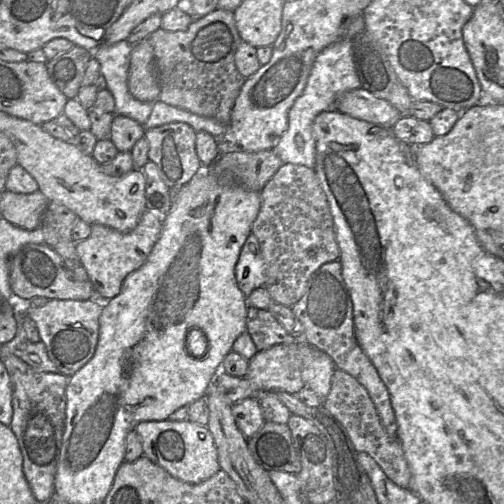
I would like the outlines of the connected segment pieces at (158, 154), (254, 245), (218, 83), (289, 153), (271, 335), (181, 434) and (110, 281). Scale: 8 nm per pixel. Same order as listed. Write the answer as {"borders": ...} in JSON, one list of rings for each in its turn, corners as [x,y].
{"borders":[[[[184,122],[165,124],[145,130],[144,137],[149,144],[149,161],[155,163],[161,179],[172,191],[185,185],[202,169],[202,164],[195,149],[196,131],[190,125]]],[[[251,233],[243,244],[235,266],[239,289],[247,298],[266,283],[266,263],[257,238]]],[[[216,9],[202,18],[194,18],[184,31],[169,32],[159,28],[146,39],[154,50],[160,83],[158,99],[228,125],[235,101],[246,80],[235,65],[235,52],[243,41],[236,28],[233,12]]],[[[344,36],[323,49],[316,57],[306,86],[288,112],[288,128],[277,144],[271,149],[283,164],[296,164],[315,167],[316,146],[313,136],[313,122],[323,111],[337,111],[337,99],[345,92],[361,88],[353,61],[352,39]]],[[[248,307],[246,324],[258,351],[294,340],[268,310]]],[[[166,419],[139,422],[134,430],[141,439],[143,455],[183,482],[192,484],[203,482],[221,469],[214,438],[207,426],[187,419],[182,421]]],[[[146,210],[138,225],[128,233],[121,233],[102,224],[92,224],[90,235],[77,242],[75,249],[94,288],[94,299],[107,302],[117,296],[126,276],[145,263],[161,232],[162,221]]]]}

